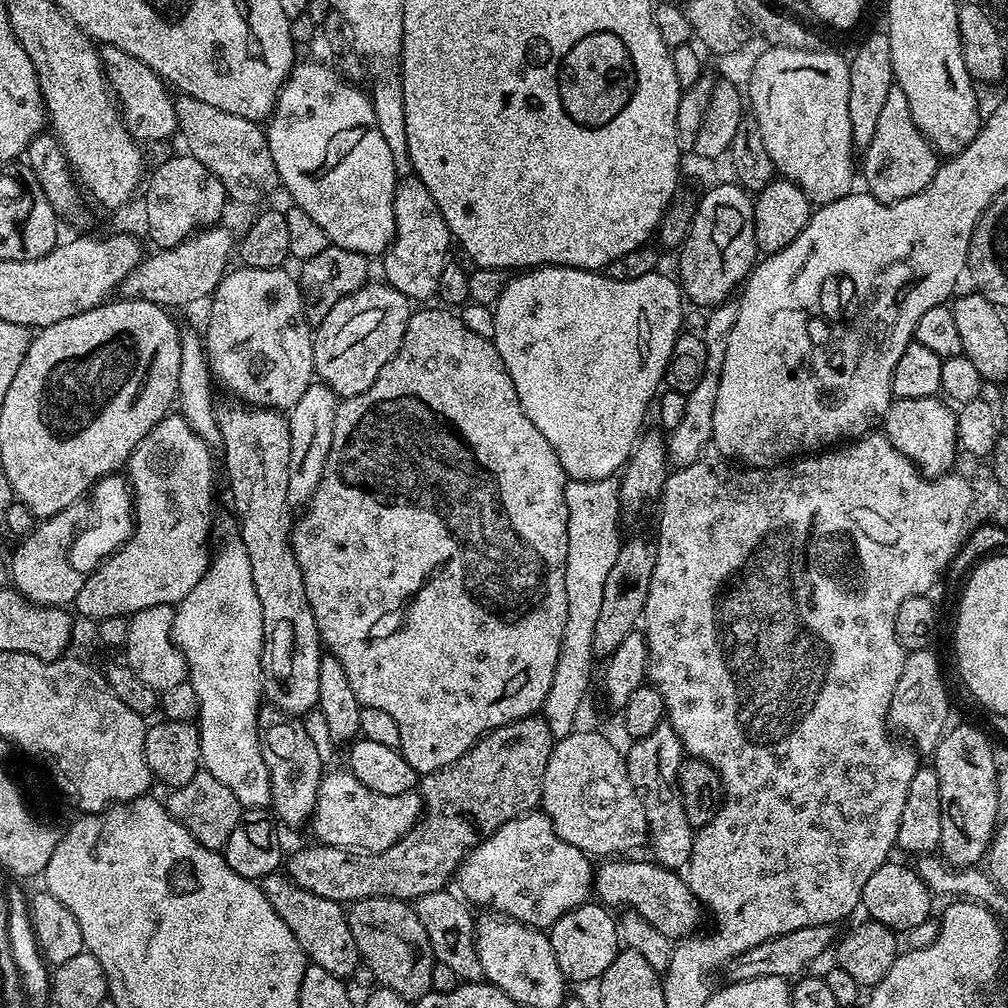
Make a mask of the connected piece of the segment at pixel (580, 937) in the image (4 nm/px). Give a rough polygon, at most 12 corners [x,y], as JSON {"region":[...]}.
{"region":[[599,902],[547,929],[568,982],[599,981],[622,951],[617,917]]}

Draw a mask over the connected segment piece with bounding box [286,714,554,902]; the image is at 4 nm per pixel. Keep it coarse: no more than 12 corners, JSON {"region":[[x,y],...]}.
{"region":[[543,715],[419,777],[394,846],[312,842],[286,875],[327,900],[445,891],[480,841],[540,803]]}

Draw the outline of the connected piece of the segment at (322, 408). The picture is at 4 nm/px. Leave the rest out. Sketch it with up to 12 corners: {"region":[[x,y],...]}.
{"region":[[314,382],[287,409],[289,504],[307,505],[330,454],[337,394]]}

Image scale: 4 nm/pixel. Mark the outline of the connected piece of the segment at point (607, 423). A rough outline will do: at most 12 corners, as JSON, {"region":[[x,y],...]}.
{"region":[[541,266],[492,340],[568,480],[632,457],[686,305]]}

